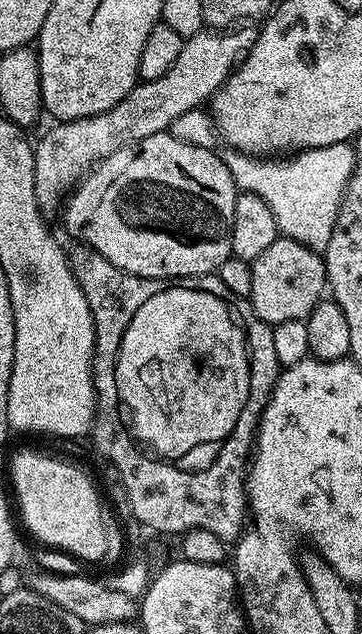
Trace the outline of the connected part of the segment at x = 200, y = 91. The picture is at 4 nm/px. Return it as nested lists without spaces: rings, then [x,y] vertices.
[[[246,24],[241,28],[226,28],[221,32],[203,32],[185,39],[180,48],[180,56],[176,56],[176,64],[172,64],[172,68],[168,68],[168,72],[164,76],[160,76],[160,80],[139,81],[138,85],[132,88],[132,92],[128,92],[128,96],[124,96],[124,100],[120,100],[120,104],[108,108],[108,112],[54,124],[54,127],[34,146],[36,200],[43,215],[50,216],[54,209],[57,211],[74,187],[99,162],[112,156],[112,152],[120,152],[120,148],[131,146],[140,140],[148,140],[148,136],[165,134],[176,120],[176,116],[184,116],[184,112],[192,112],[205,107],[216,91],[230,79],[230,75],[234,73],[238,63],[246,57],[246,53],[258,38],[258,30],[252,27],[253,25]]]

